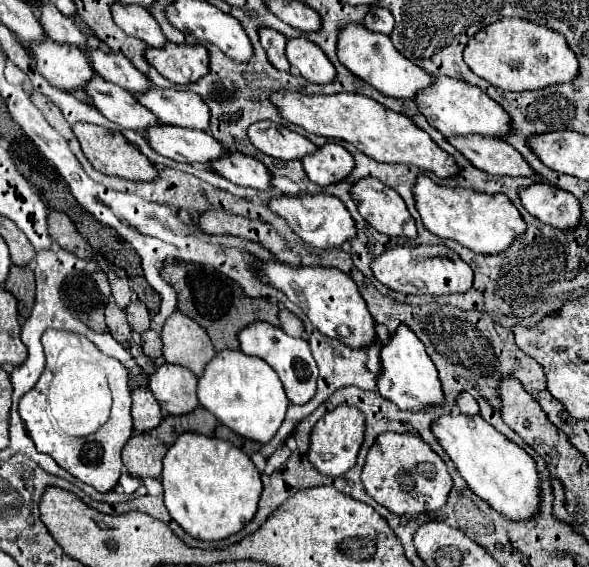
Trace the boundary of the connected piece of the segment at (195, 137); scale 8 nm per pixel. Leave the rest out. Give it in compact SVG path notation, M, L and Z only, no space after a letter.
M160 123L146 129L146 141L156 153L192 165L210 165L210 161L226 155L224 145L200 129L180 129Z

